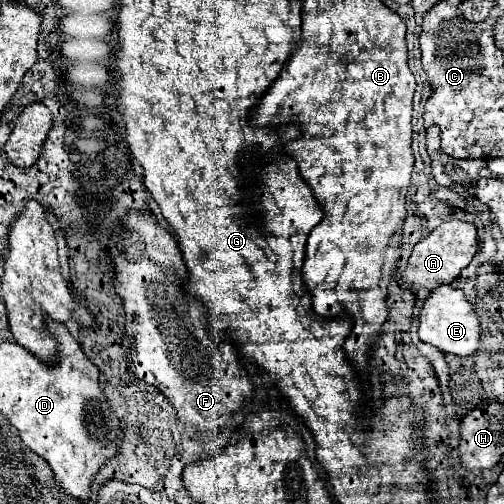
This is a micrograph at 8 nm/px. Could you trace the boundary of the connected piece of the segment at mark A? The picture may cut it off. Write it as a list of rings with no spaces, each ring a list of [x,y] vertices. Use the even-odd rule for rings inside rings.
[[[449,219],[445,223],[441,223],[433,233],[429,233],[421,243],[415,245],[411,257],[409,257],[409,265],[399,281],[399,285],[403,289],[409,291],[431,291],[439,285],[447,285],[453,283],[461,269],[465,269],[471,259],[475,257],[479,249],[479,239],[477,239],[477,229],[473,223],[465,223],[465,221],[457,221],[457,219]]]

